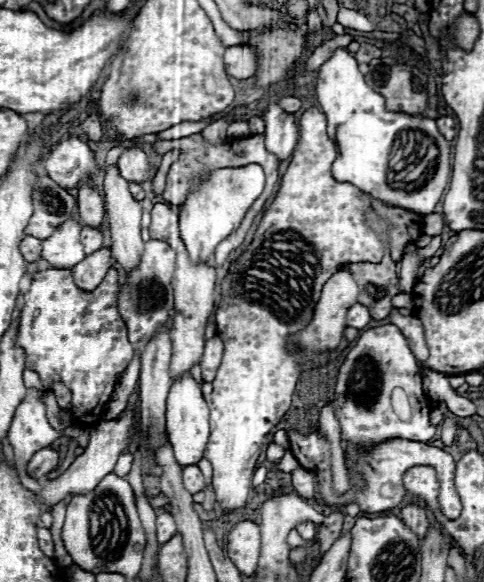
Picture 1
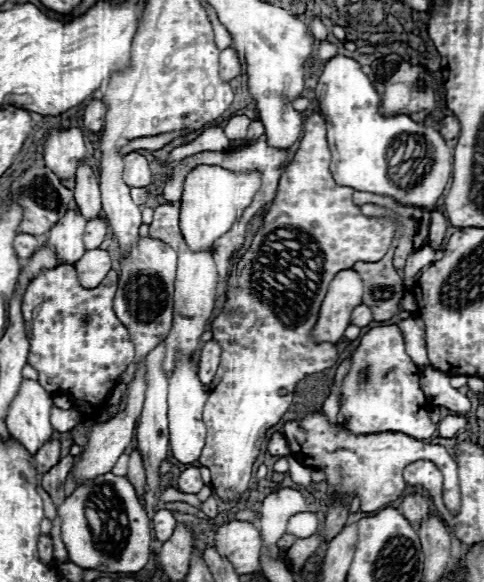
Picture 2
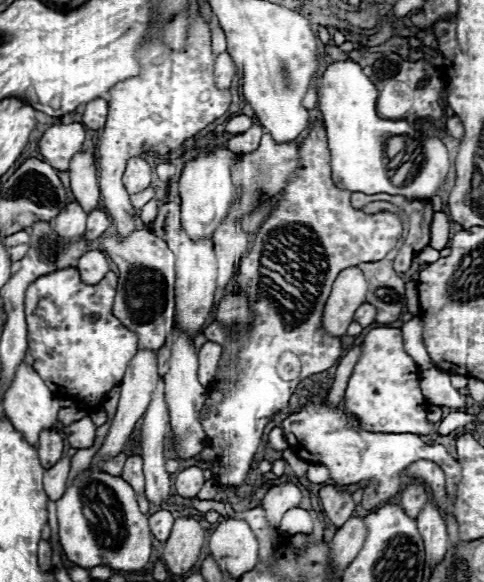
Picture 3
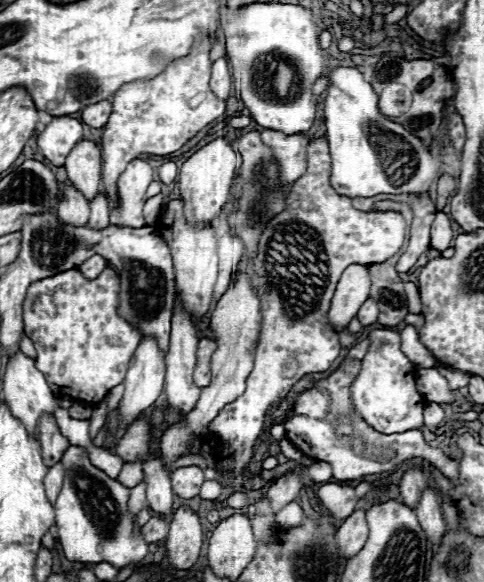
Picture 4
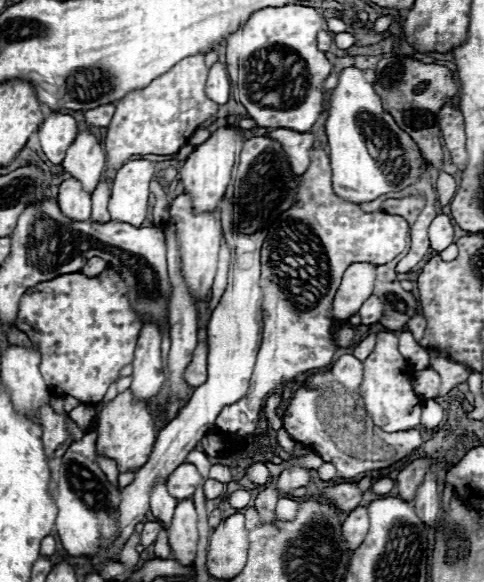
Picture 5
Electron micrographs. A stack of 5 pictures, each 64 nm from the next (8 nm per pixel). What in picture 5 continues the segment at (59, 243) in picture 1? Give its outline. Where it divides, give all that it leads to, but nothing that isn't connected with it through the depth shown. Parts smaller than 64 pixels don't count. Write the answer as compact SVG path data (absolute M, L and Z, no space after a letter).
M66 178L58 188L58 204L68 218L88 220L92 208L92 194L86 192L76 178Z

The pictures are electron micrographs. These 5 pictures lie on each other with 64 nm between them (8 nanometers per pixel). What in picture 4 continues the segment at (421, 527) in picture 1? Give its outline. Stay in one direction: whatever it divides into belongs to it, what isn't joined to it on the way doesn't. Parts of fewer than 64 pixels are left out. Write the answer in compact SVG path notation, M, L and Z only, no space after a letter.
M414 466L410 470L406 470L402 474L402 480L400 480L400 498L406 506L414 508L424 492L428 484L428 474L420 468L420 466Z

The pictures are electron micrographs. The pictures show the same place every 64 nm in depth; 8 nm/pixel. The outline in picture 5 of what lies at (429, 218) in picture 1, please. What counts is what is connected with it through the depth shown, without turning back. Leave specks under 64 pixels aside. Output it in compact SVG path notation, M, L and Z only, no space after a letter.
M438 214L434 218L428 234L430 234L432 250L436 250L436 252L442 252L444 248L448 248L454 242L454 228L452 228L452 222L446 214Z

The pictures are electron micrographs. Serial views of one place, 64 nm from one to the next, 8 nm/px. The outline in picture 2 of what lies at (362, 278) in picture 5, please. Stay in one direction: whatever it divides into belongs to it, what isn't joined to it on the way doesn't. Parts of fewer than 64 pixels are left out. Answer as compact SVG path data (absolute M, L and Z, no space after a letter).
M342 270L328 286L318 322L312 330L316 342L338 342L350 326L350 314L356 304L362 304L362 280L354 270Z

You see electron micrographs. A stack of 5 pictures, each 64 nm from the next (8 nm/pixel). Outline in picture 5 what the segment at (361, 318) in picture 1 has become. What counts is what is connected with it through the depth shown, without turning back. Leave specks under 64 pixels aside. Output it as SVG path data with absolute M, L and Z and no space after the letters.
M372 294L372 296L362 304L362 308L360 308L362 324L374 324L374 322L378 322L380 316L382 316L382 312L384 312L384 308L382 308L380 298Z

